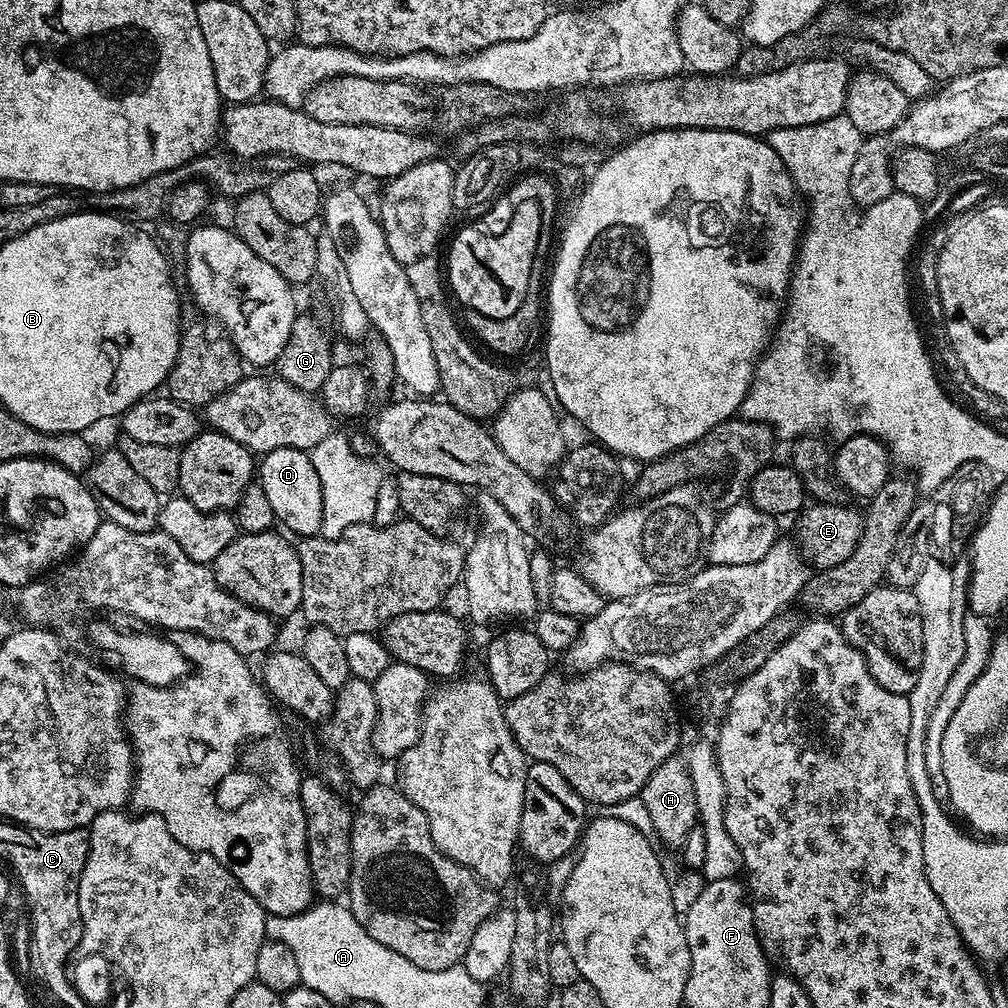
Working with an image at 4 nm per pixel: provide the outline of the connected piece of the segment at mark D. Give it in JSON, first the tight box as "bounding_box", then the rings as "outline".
{"bounding_box":[258,447,322,536],"outline":[[[279,447],[263,455],[258,466],[258,478],[266,490],[277,521],[296,536],[314,536],[320,532],[322,514],[322,488],[314,470],[311,455],[301,448]]]}

